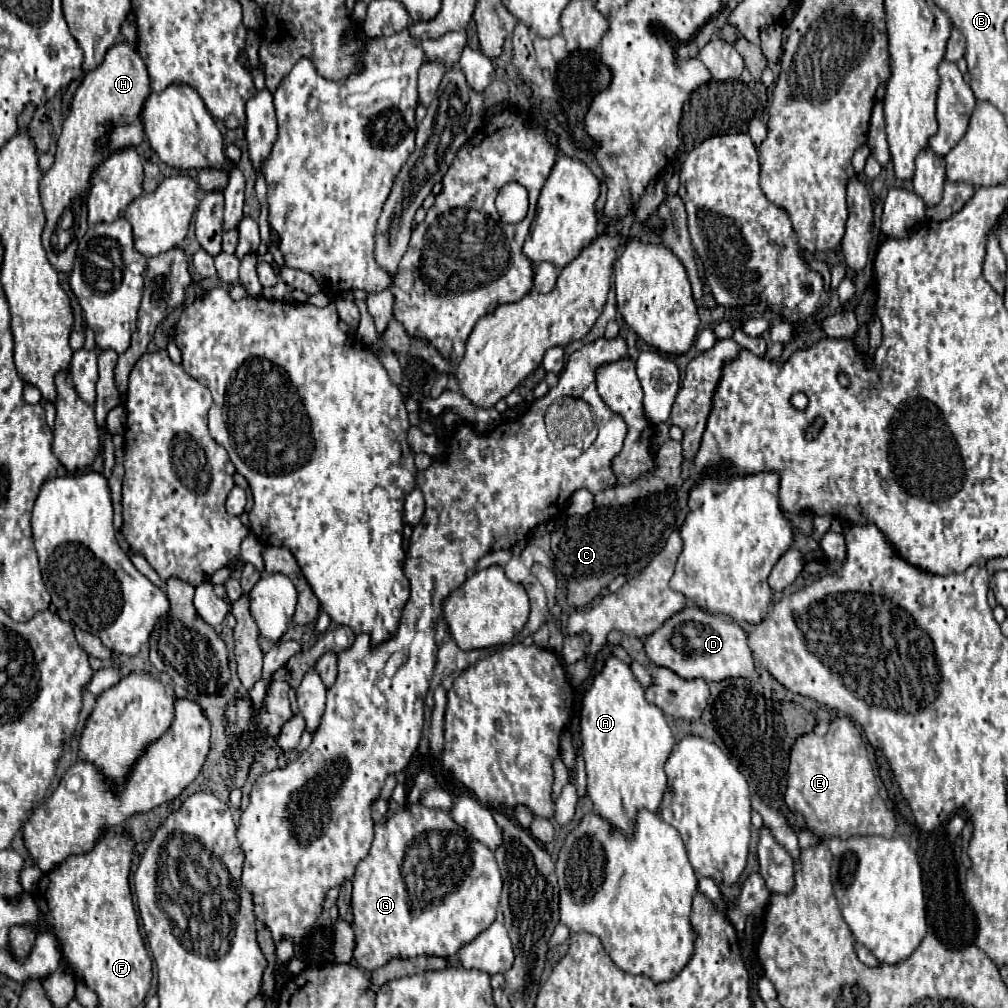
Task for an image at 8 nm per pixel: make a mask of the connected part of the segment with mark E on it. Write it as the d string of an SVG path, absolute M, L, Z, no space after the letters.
M835 717L823 737L805 733L793 743L787 769L785 803L791 811L805 817L805 825L817 837L893 837L895 833L895 817L879 797L863 737L849 717Z

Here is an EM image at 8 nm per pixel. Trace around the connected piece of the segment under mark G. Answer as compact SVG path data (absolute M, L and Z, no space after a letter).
M413 805L405 811L391 815L385 823L375 825L375 837L369 855L361 859L353 875L353 933L355 949L353 959L363 971L375 971L395 957L455 957L459 949L471 943L485 931L499 909L503 879L489 847L473 839L453 817L439 809Z

